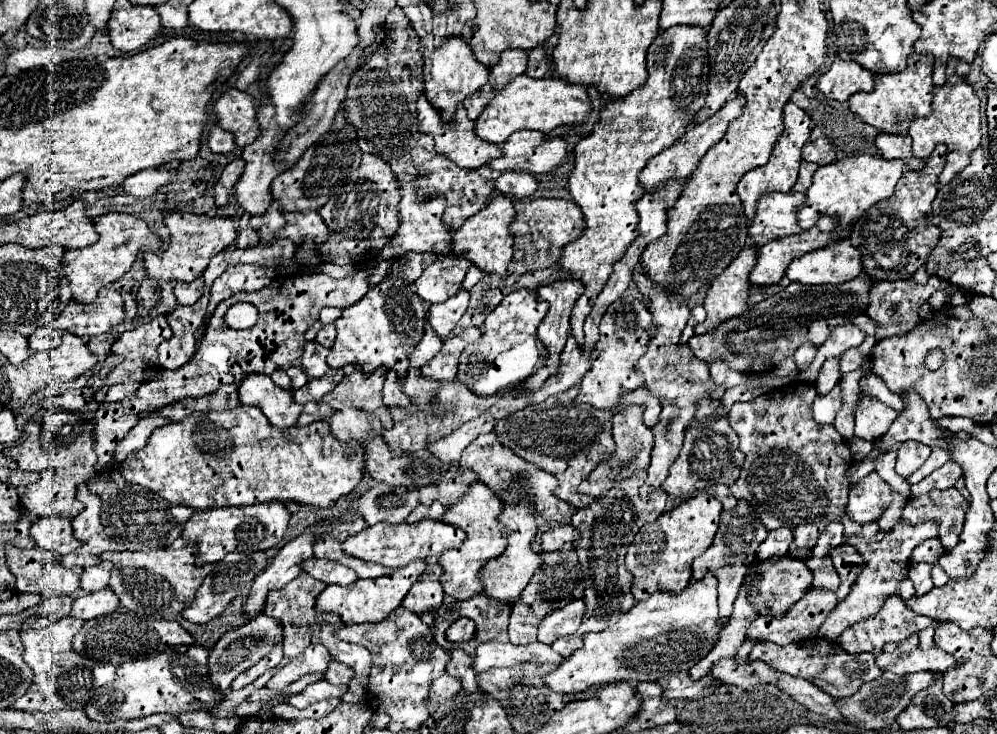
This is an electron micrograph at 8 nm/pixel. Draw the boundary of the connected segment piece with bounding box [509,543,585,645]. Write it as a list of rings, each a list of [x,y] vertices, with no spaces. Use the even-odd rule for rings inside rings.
[[[567,543],[561,551],[541,551],[543,565],[535,571],[529,585],[523,589],[521,597],[511,605],[511,621],[509,621],[509,641],[513,645],[525,645],[531,641],[537,641],[537,629],[547,617],[547,613],[553,613],[555,609],[563,609],[563,605],[583,599],[585,593],[585,581],[579,575],[579,559],[573,549],[573,543]]]

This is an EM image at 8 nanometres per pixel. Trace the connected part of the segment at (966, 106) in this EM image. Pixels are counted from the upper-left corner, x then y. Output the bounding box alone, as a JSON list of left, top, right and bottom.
[909,61,981,185]

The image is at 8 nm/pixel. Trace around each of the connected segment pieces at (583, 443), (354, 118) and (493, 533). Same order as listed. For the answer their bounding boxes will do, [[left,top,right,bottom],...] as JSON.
[[495,395,615,509],[343,7,493,229],[439,481,507,601]]

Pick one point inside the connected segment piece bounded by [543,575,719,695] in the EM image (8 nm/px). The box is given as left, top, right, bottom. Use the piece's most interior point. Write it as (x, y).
(670, 632)

